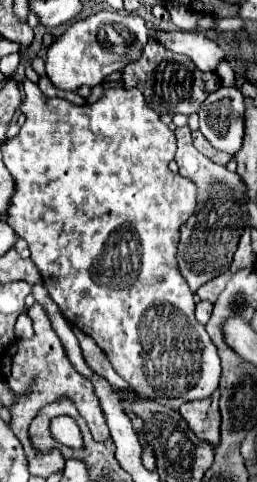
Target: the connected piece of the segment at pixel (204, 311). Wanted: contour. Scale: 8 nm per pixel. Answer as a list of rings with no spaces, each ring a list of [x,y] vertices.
[[[198,301],[198,303],[196,303],[196,319],[198,319],[202,325],[208,323],[210,313],[212,313],[212,303],[210,303],[210,301]]]

